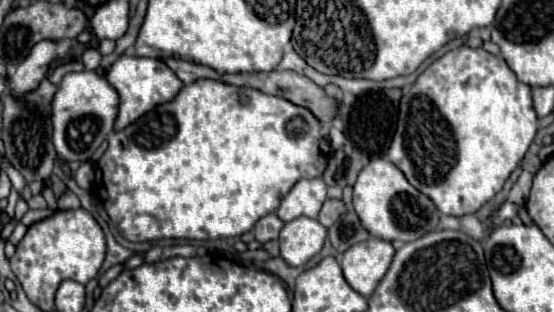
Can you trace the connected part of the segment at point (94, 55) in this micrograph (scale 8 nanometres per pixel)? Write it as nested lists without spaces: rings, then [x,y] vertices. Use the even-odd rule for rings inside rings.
[[[89,47],[82,55],[82,62],[88,70],[95,70],[99,67],[102,55],[98,49]]]

